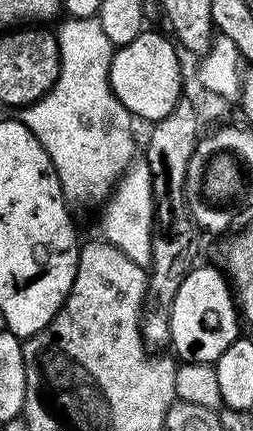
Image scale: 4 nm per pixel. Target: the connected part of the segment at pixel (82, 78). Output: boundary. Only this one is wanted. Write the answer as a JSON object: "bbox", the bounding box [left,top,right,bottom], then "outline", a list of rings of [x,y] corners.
{"bbox":[19,16,136,208],"outline":[[[73,16],[58,28],[60,69],[52,89],[19,113],[24,123],[50,154],[69,205],[92,208],[103,205],[119,179],[133,163],[136,140],[132,137],[134,117],[122,106],[110,86],[114,45],[102,31],[96,16]]]}

